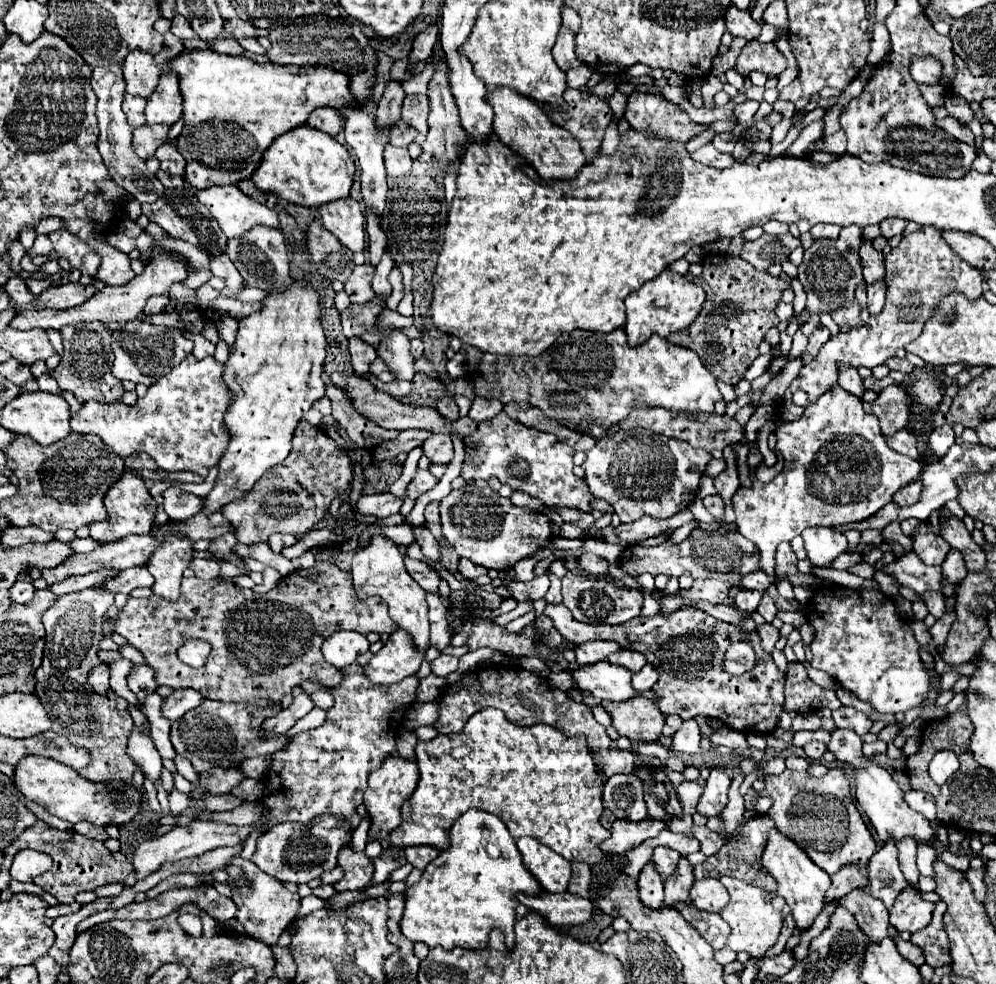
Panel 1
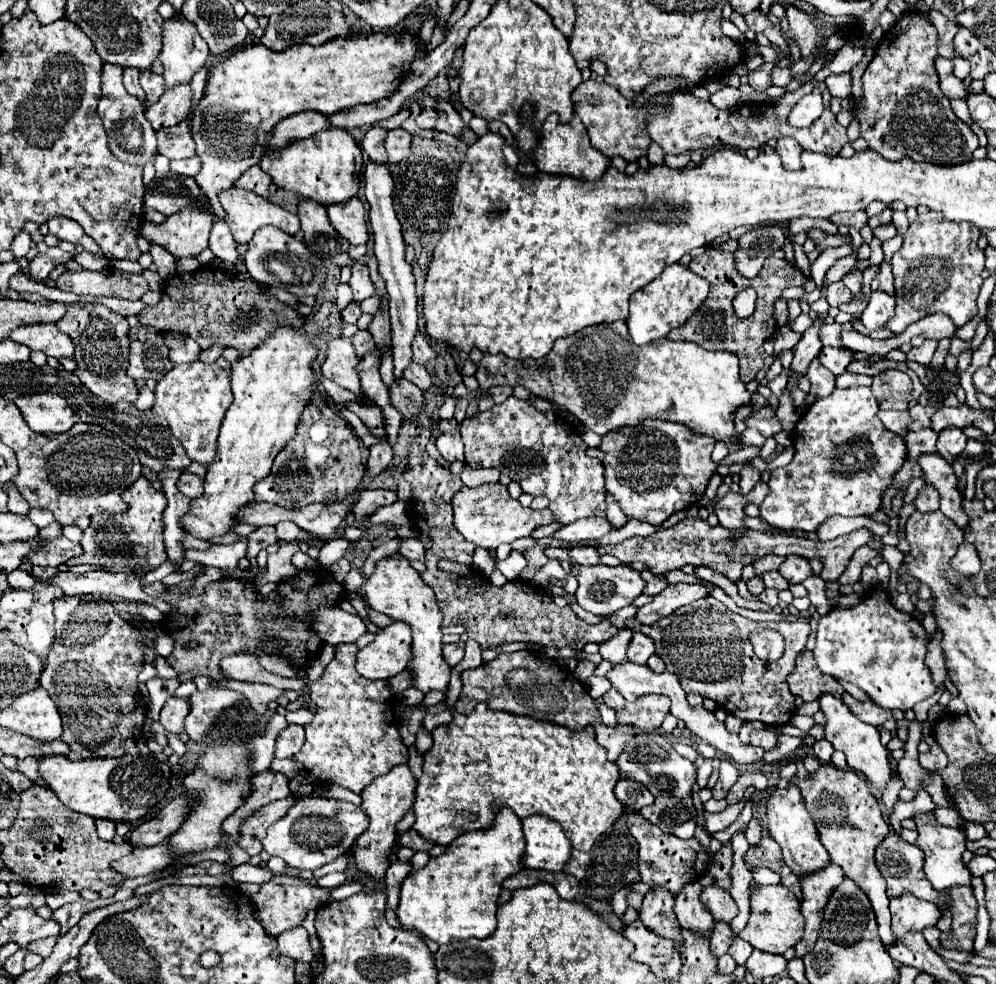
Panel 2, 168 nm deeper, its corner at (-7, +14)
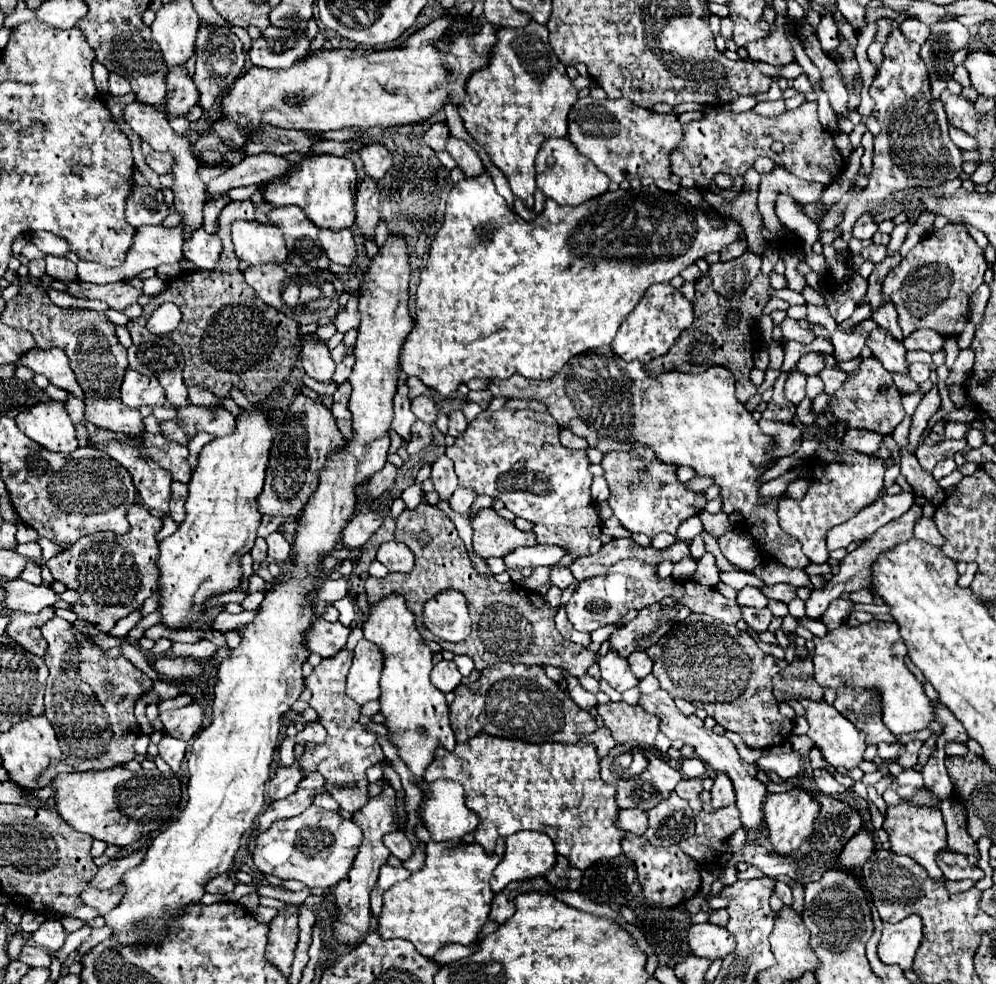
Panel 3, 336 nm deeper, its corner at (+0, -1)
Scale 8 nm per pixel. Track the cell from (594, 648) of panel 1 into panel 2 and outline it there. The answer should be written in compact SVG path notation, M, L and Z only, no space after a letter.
M619 629L619 633L615 637L611 637L609 641L601 643L599 645L599 653L603 659L611 661L613 665L621 663L621 661L627 661L627 645L631 641L631 635L633 631L631 629Z

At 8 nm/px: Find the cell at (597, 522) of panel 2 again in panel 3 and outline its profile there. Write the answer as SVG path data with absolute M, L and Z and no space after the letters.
M522 546L504 556L506 570L522 570L526 566L556 566L566 552L556 546Z

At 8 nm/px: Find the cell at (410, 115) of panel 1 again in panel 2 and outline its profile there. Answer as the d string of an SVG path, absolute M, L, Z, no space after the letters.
M437 97L435 103L437 103L437 107L435 107L437 109L437 123L435 123L437 131L443 131L443 133L449 133L455 137L463 137L465 143L469 143L469 145L477 141L477 135L469 127L465 127L457 109L447 99Z

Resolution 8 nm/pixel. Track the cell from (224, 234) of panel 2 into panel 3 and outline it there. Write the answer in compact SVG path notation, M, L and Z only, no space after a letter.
M196 230L192 232L190 240L184 240L182 252L184 260L192 262L196 268L214 268L218 258L220 258L222 242L216 234L208 234L206 230Z

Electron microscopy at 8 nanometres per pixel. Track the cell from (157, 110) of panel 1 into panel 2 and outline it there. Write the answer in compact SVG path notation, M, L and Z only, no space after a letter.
M179 17L165 21L163 49L159 55L159 59L163 61L165 89L189 83L191 77L199 69L203 69L207 57L209 49L197 33L195 25Z

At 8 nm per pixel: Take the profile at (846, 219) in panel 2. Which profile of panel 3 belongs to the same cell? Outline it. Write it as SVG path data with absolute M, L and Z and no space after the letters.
M862 214L862 216L856 220L854 228L852 228L852 232L854 232L854 238L858 238L858 240L872 238L876 230L878 230L878 224L874 222L872 214Z

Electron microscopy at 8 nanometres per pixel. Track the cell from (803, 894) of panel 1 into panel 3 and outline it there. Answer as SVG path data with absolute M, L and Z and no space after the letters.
M800 786L782 792L782 794L770 794L764 804L764 822L768 830L768 844L776 852L790 852L796 850L812 832L812 824L820 812L820 804L812 798L812 794Z

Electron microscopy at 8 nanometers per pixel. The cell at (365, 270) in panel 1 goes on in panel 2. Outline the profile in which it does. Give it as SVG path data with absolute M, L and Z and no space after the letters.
M355 261L351 265L351 271L353 271L353 275L351 275L349 285L353 289L353 301L363 301L367 297L373 297L375 295L375 285L373 285L373 281L369 277L367 265Z

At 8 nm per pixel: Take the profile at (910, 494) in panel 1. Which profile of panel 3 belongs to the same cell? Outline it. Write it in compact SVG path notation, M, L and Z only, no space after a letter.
M922 518L922 522L914 528L914 536L924 540L924 542L928 542L928 544L932 544L932 546L938 546L938 548L944 542L944 536L938 532L936 524L932 522L932 518Z

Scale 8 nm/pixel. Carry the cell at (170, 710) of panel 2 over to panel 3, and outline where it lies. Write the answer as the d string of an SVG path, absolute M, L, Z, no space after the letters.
M164 734L160 744L158 744L158 752L160 752L162 760L176 772L180 768L180 764L182 764L184 754L186 754L186 742Z

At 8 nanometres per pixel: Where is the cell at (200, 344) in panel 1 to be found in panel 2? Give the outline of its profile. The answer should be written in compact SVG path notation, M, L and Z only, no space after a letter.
M167 333L167 347L169 347L169 359L173 363L193 363L199 359L201 349L193 337L183 333Z

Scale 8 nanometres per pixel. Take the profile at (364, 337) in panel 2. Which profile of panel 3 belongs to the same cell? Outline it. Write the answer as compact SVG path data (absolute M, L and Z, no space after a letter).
M346 356L346 358L336 366L336 372L334 372L334 382L336 382L336 384L342 384L342 382L348 380L350 370L352 370L352 364L354 364L354 356Z

